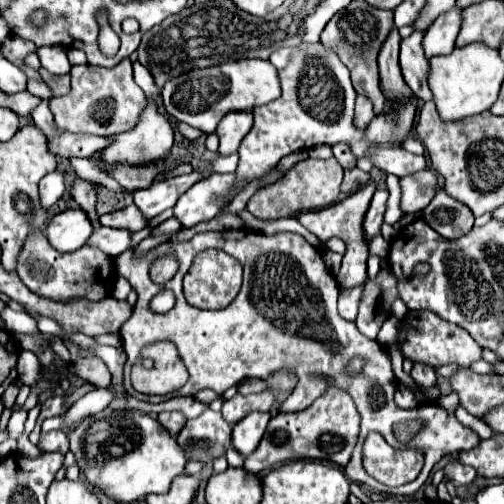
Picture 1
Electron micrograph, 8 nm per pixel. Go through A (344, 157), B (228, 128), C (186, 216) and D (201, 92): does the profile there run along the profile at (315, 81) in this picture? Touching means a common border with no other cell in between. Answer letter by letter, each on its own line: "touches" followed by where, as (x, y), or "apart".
A: touches (348, 147)
B: touches (247, 133)
C: touches (236, 179)
D: touches (276, 98)

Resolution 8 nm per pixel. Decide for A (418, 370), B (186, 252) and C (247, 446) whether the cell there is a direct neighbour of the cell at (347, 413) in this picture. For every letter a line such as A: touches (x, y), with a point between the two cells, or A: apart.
A: apart
B: touches (359, 416)
C: touches (261, 437)

